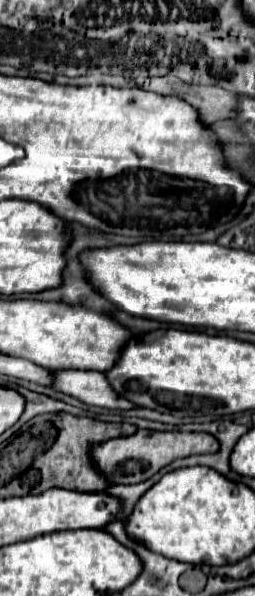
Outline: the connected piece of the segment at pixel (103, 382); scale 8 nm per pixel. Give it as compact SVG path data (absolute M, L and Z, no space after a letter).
M70 370L70 372L56 372L56 378L58 378L58 382L54 384L56 390L70 394L84 404L100 406L100 408L108 408L108 410L136 408L134 402L122 398L116 390L112 390L106 374Z

